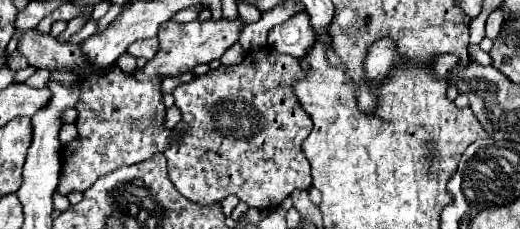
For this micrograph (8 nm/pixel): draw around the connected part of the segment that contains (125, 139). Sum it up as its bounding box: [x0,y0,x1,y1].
[59,17,245,193]

